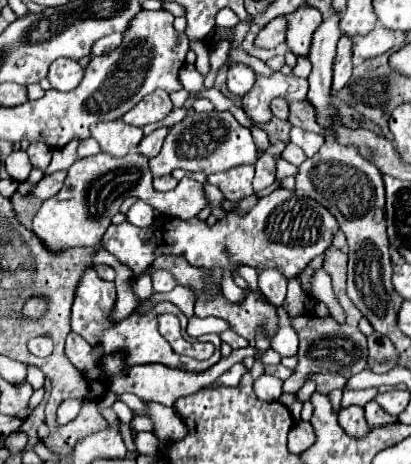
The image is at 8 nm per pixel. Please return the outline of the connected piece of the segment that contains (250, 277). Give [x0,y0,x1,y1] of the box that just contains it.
[236,266,269,303]

